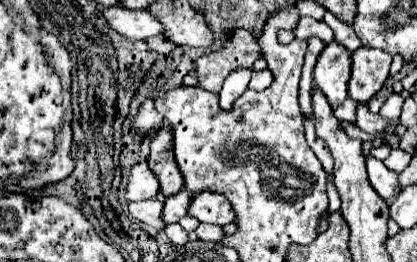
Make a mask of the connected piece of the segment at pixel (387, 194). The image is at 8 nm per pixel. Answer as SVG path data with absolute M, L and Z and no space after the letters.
M369 141L363 143L363 153L365 153L365 159L367 159L367 161L365 161L365 163L367 163L367 173L369 173L369 181L371 181L373 189L375 189L387 203L391 203L391 201L395 199L397 191L399 191L399 187L397 187L397 173L389 171L389 169L383 165L383 161L379 161L379 159L375 159L375 157L371 155L371 143L369 143Z

